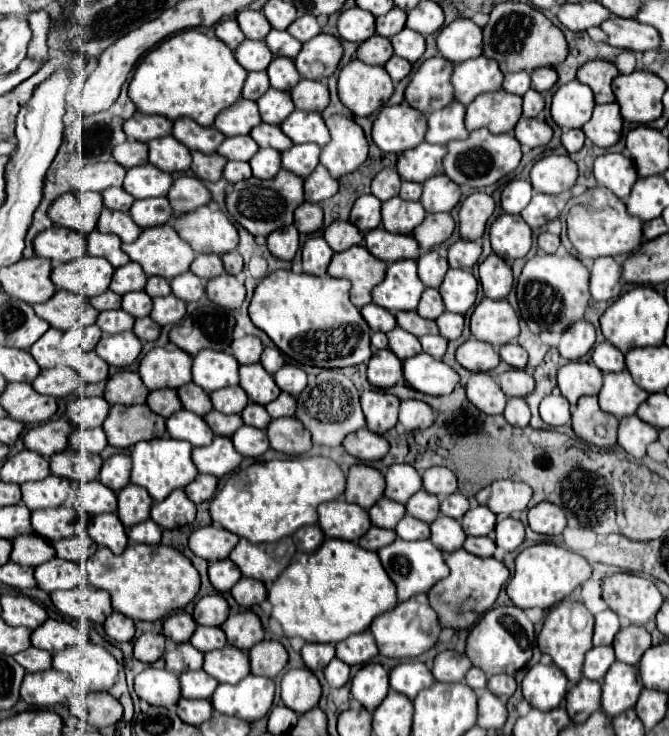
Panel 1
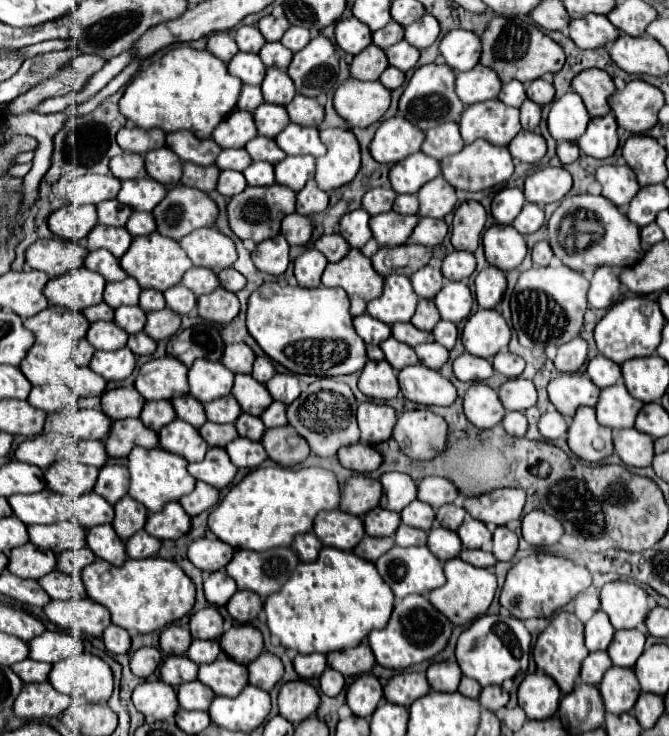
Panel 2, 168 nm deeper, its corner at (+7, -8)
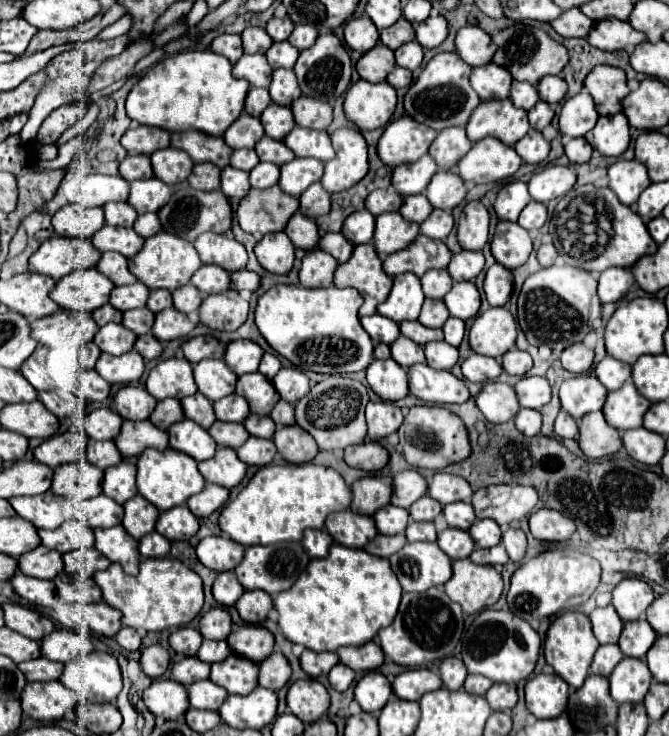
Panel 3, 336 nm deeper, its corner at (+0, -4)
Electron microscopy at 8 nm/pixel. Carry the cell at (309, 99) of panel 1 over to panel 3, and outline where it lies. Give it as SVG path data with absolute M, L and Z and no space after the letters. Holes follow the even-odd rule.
M300 96L292 104L294 120L298 126L312 128L312 130L326 130L332 122L332 106L328 102L322 102L318 98Z

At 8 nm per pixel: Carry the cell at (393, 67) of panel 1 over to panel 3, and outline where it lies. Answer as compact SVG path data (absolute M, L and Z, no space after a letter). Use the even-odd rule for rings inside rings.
M396 66L396 68L388 74L386 82L388 82L390 86L394 86L394 88L410 86L410 82L412 82L412 72L410 72L410 70L404 70L404 68L400 68L400 66Z

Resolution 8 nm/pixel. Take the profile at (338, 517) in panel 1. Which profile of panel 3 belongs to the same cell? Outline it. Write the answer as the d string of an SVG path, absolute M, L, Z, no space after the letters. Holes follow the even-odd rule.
M352 510L332 512L326 518L326 530L334 542L348 548L364 548L378 534L372 516L360 516Z

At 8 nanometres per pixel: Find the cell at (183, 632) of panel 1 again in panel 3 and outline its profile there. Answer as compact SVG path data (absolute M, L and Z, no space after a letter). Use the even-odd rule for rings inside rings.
M178 628L170 634L170 646L174 652L184 656L196 656L198 648L202 644L202 636L196 628Z

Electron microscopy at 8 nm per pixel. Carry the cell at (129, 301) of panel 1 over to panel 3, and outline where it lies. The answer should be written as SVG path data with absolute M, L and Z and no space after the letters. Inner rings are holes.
M136 308L136 310L128 310L124 312L124 322L122 322L128 330L132 330L136 336L148 334L152 330L154 324L154 314L148 308Z

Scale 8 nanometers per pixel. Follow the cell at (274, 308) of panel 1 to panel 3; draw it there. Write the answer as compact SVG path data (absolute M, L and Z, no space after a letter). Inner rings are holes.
M278 284L264 292L256 306L256 326L266 342L286 360L290 360L300 370L324 372L324 374L348 374L366 370L368 364L374 360L372 354L372 340L366 330L360 326L358 308L362 306L364 298L354 288L304 288L304 286L286 286Z

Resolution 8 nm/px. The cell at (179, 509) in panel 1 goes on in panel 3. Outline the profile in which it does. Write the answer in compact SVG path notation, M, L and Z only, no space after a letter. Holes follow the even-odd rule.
M186 504L174 506L160 514L156 522L156 532L168 540L190 540L198 532L198 518L190 512Z

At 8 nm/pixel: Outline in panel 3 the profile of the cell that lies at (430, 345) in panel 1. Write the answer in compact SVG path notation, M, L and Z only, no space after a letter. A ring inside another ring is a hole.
M428 342L424 346L426 352L426 364L434 370L452 370L452 366L458 362L458 348L450 346L448 342Z

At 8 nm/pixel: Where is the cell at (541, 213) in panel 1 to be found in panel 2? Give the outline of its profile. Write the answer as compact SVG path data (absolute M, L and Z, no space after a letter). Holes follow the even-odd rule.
M525 202L523 210L519 212L519 216L513 220L513 226L517 228L517 232L521 232L523 236L525 234L533 234L537 232L545 222L545 212L541 206L537 204L531 204L531 202Z

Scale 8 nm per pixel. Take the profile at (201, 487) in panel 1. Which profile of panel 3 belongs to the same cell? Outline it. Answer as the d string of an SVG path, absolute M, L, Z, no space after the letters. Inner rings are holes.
M206 484L200 494L194 494L188 498L188 508L198 516L198 518L208 518L212 512L220 510L228 502L228 490L216 484Z

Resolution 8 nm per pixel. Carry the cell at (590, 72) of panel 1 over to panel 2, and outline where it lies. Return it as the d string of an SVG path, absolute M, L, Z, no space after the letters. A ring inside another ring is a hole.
M591 68L589 72L579 72L573 78L573 90L581 94L583 104L589 116L605 116L609 114L607 98L615 92L615 84L607 72Z

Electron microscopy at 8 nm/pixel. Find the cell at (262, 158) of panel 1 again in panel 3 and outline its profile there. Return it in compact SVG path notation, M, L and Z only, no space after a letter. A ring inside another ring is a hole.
M260 162L252 172L250 172L250 186L252 188L272 188L272 184L278 182L280 168L270 162Z

